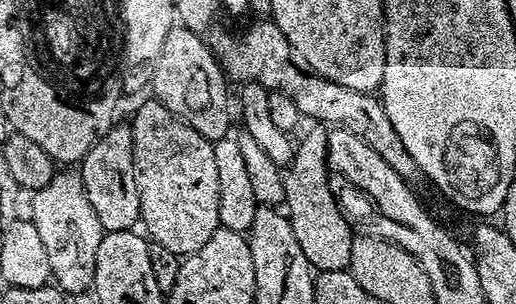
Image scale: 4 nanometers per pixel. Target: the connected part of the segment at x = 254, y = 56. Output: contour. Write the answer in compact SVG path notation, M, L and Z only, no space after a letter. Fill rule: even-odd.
M256 18L251 21L248 32L235 36L232 32L213 31L210 36L210 47L216 53L221 68L236 82L253 80L269 92L281 92L293 100L298 106L301 117L312 119L324 126L339 126L358 134L366 146L378 150L382 158L406 183L419 186L425 183L424 172L414 162L410 150L402 146L402 138L398 138L398 130L390 126L390 117L386 115L383 103L375 95L358 90L350 90L350 86L338 86L338 82L330 82L318 73L309 70L292 51L286 34L271 18Z

